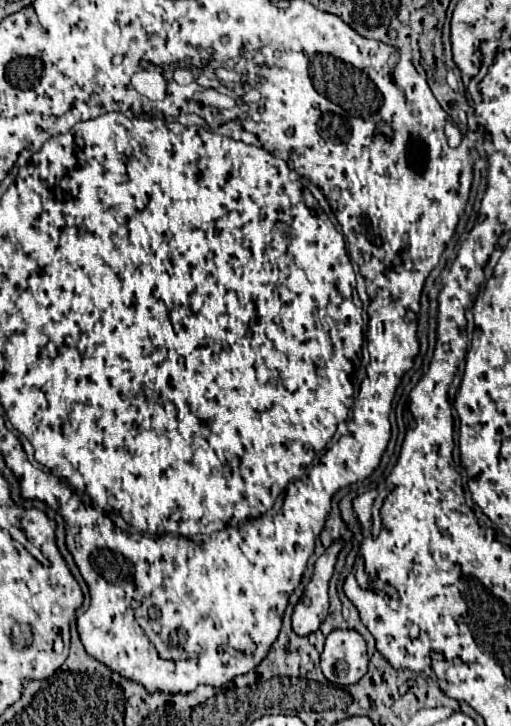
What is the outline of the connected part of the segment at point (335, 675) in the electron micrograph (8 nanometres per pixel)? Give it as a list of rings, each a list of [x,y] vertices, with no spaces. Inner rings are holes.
[[[333,630],[321,654],[321,668],[329,682],[337,686],[357,684],[367,674],[369,658],[363,636],[355,630]]]

